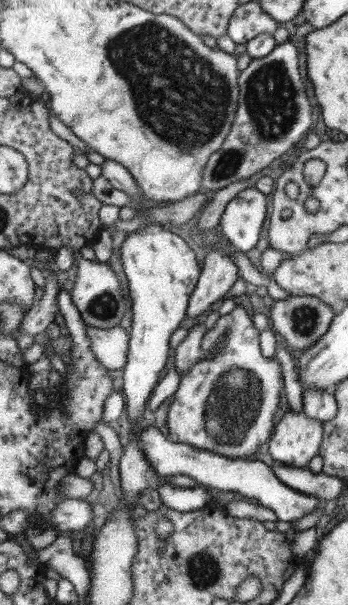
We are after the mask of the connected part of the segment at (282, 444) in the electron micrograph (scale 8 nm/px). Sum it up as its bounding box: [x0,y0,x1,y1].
[267,407,322,468]

